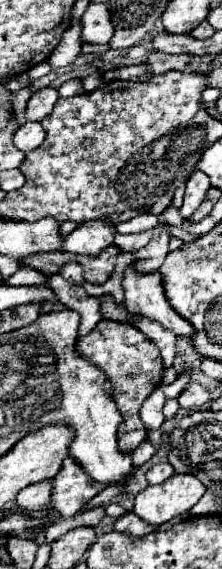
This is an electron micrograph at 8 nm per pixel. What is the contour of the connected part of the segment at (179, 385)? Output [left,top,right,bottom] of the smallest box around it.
[162,369,190,399]

